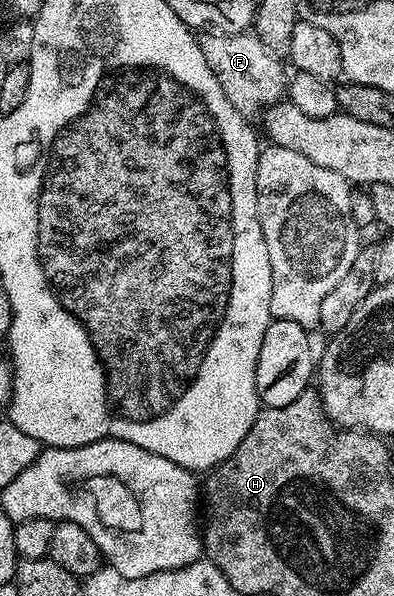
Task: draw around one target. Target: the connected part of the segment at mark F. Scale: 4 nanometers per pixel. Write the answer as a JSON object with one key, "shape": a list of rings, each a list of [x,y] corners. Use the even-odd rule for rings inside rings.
{"shape":[[[210,32],[207,34],[210,35],[199,39],[203,55],[215,79],[218,80],[219,87],[236,111],[250,118],[253,117],[252,114],[261,113],[283,99],[288,83],[287,73],[284,74],[282,68],[283,63],[262,47],[255,33]]]}

